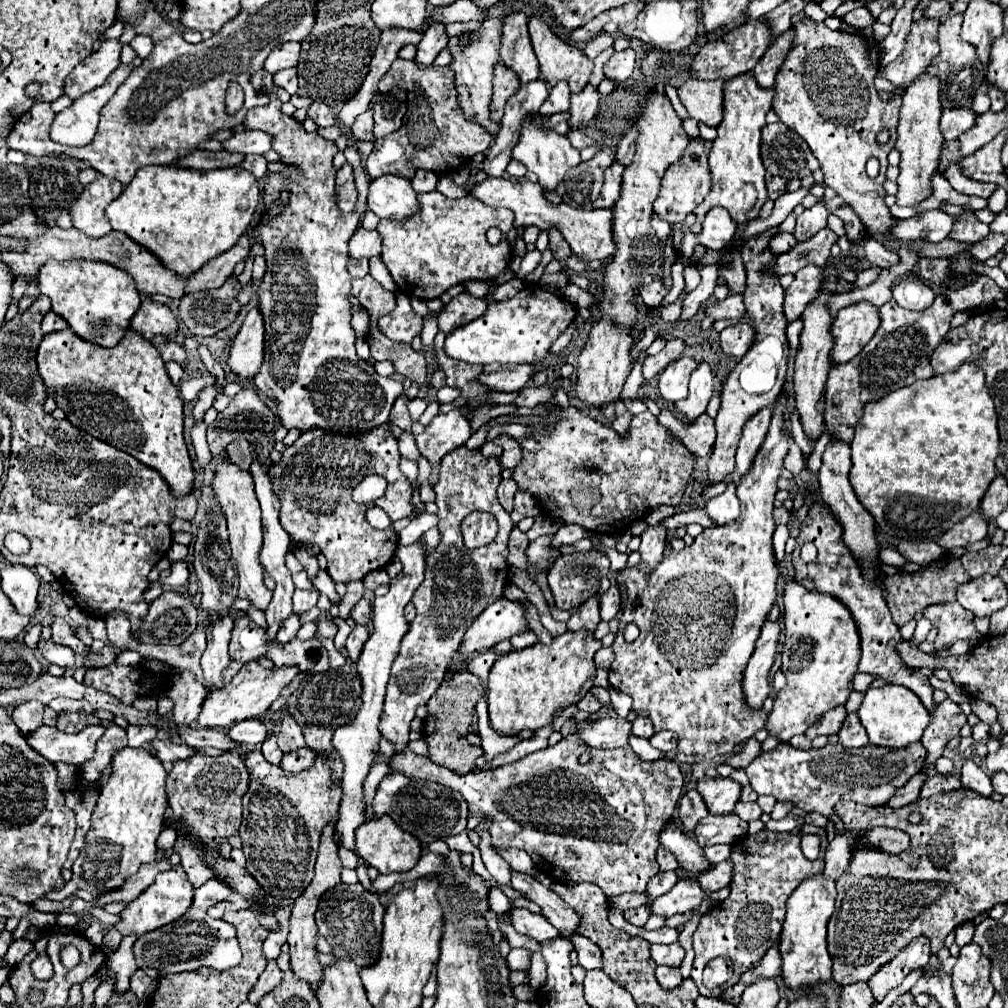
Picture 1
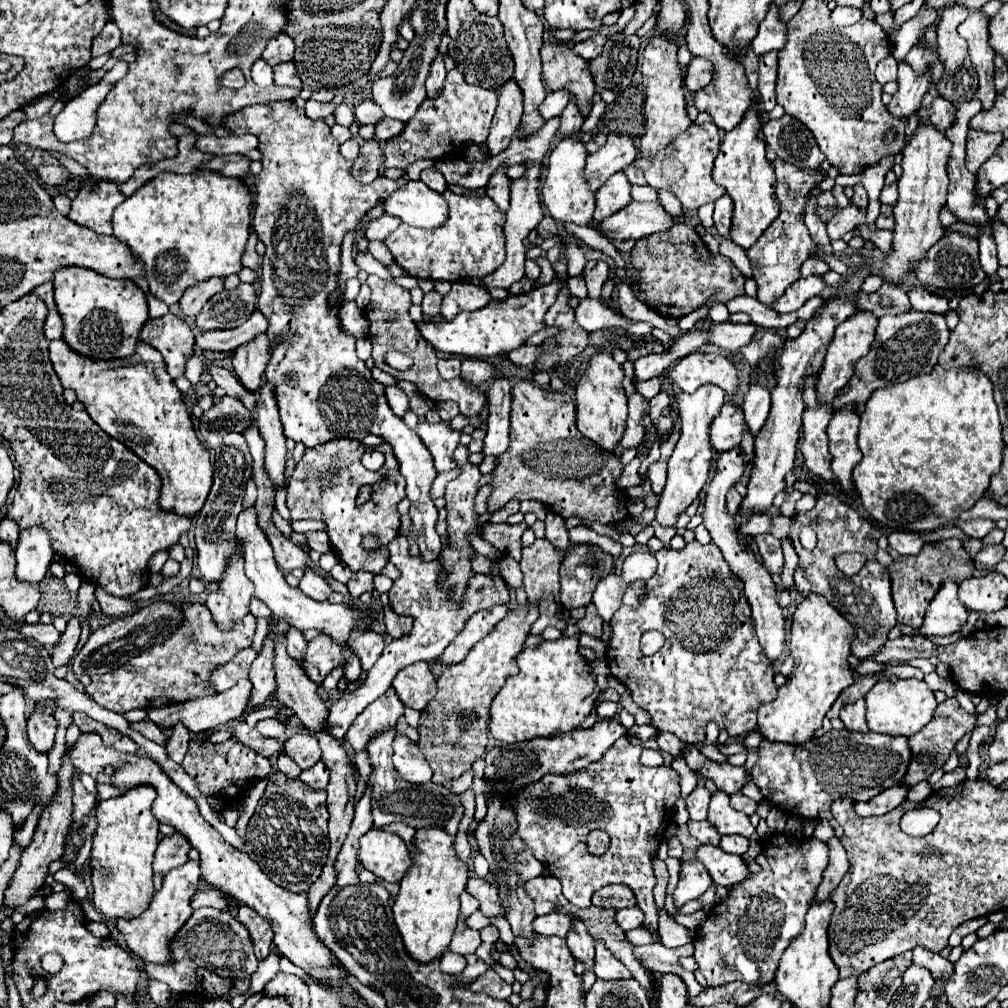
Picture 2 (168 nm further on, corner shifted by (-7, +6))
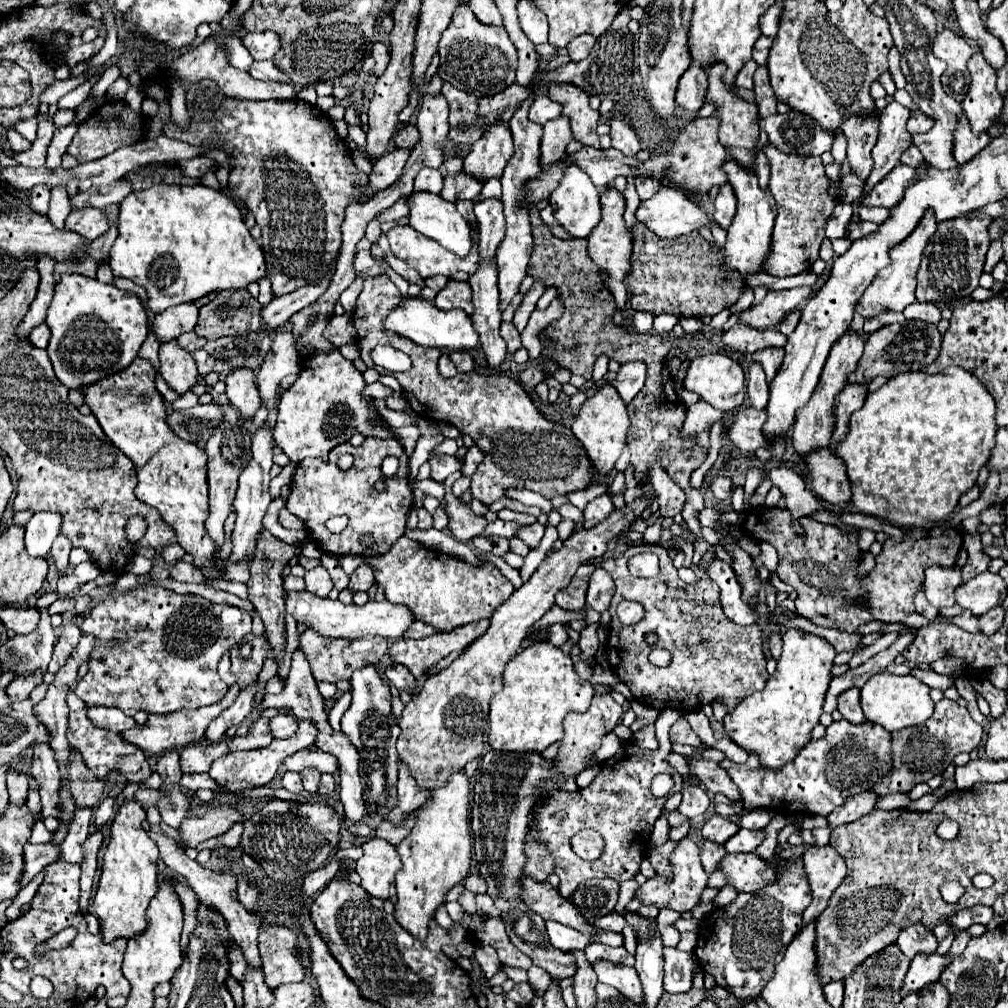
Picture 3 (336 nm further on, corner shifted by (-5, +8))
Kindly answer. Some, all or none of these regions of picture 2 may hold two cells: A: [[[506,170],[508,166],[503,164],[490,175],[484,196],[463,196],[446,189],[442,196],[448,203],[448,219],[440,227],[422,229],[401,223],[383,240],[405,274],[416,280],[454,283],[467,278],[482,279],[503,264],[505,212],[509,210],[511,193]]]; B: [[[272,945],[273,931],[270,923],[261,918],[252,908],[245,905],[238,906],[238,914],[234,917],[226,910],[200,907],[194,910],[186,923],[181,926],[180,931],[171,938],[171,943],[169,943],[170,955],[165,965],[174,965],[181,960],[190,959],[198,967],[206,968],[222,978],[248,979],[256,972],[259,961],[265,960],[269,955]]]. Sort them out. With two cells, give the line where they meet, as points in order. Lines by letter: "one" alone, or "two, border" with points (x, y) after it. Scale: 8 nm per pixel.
A: two, border (486, 195), (496, 204), (504, 213)
B: two, border (235, 918), (247, 930), (255, 957), (259, 960)

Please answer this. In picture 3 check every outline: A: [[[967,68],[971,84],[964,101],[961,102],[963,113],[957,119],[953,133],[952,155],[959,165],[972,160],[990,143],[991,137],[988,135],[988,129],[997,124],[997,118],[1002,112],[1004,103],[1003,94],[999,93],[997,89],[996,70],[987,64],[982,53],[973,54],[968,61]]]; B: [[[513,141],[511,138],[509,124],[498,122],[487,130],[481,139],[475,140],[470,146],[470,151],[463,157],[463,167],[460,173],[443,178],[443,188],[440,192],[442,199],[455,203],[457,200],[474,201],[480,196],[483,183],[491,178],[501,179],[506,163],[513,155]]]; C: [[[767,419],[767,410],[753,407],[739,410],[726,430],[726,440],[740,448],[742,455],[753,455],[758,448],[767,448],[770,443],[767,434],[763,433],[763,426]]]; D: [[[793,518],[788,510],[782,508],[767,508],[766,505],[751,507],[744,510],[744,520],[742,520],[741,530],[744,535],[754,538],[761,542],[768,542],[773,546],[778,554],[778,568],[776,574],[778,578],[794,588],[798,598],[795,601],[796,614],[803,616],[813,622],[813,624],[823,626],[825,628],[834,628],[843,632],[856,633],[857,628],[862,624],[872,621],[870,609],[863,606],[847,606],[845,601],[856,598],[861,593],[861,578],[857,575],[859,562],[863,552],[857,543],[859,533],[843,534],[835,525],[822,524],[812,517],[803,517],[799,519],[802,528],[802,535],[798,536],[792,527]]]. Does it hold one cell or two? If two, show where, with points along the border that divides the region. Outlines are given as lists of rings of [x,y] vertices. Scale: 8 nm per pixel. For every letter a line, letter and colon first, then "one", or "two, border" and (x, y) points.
A: two, border (963, 113), (967, 118), (970, 129), (975, 134), (983, 131), (987, 133)
B: two, border (462, 170), (472, 177), (482, 183)
C: one
D: one

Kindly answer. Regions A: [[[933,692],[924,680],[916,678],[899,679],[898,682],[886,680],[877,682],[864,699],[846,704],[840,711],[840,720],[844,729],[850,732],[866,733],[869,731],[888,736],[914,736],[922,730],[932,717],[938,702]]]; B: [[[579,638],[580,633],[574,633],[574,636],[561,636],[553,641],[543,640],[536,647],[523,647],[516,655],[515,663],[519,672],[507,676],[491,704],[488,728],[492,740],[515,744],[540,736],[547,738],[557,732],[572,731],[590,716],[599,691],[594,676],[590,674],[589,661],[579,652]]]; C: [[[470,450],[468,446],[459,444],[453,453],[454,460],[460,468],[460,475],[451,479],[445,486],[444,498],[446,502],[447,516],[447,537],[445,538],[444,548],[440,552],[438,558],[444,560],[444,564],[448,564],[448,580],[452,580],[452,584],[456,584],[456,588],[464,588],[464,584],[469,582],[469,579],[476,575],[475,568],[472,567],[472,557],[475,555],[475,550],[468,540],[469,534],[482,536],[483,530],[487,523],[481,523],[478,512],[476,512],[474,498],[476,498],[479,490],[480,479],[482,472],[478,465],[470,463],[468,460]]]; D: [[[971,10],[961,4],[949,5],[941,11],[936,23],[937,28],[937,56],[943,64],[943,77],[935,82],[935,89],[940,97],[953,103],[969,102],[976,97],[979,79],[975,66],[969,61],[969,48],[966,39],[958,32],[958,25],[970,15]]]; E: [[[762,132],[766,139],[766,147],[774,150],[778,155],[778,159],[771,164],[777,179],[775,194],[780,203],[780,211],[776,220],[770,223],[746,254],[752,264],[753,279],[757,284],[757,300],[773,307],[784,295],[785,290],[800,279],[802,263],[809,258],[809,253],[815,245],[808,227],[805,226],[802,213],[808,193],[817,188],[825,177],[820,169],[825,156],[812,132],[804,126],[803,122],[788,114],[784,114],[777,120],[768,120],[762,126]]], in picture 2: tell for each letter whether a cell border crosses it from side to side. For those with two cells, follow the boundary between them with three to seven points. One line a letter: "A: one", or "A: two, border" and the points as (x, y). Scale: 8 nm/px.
A: two, border (864, 699), (864, 714), (869, 730)
B: one
C: one
D: one
E: two, border (778, 159), (781, 158), (799, 167), (819, 168)

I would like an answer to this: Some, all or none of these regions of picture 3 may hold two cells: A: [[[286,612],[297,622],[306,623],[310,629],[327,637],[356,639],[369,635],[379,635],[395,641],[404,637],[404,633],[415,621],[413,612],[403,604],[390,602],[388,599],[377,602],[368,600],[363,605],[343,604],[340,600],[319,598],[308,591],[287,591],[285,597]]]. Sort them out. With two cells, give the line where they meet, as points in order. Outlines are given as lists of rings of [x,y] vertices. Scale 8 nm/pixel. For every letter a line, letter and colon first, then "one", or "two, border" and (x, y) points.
A: one

